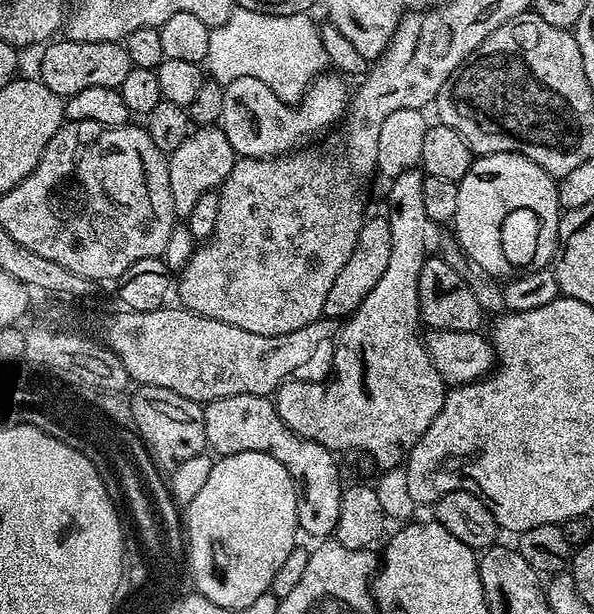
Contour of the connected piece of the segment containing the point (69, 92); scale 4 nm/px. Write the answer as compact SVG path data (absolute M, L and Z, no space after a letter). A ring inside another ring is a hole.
M64 38L54 39L40 49L41 73L39 79L56 96L68 98L79 94L79 90L88 90L91 86L107 86L120 89L123 78L133 67L127 58L124 43L108 40L107 42L75 42Z

